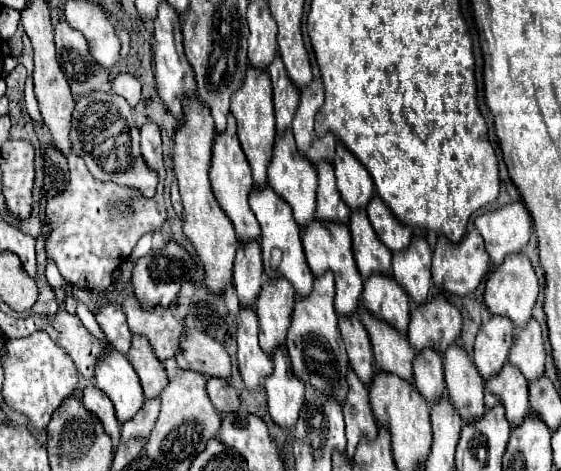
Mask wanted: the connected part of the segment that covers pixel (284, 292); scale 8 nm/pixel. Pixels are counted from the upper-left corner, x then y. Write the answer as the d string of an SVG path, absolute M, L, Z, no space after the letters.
M268 277L264 279L260 299L256 301L256 315L260 323L260 345L270 355L286 341L294 297L296 293L286 279L276 279L276 283L268 283Z

